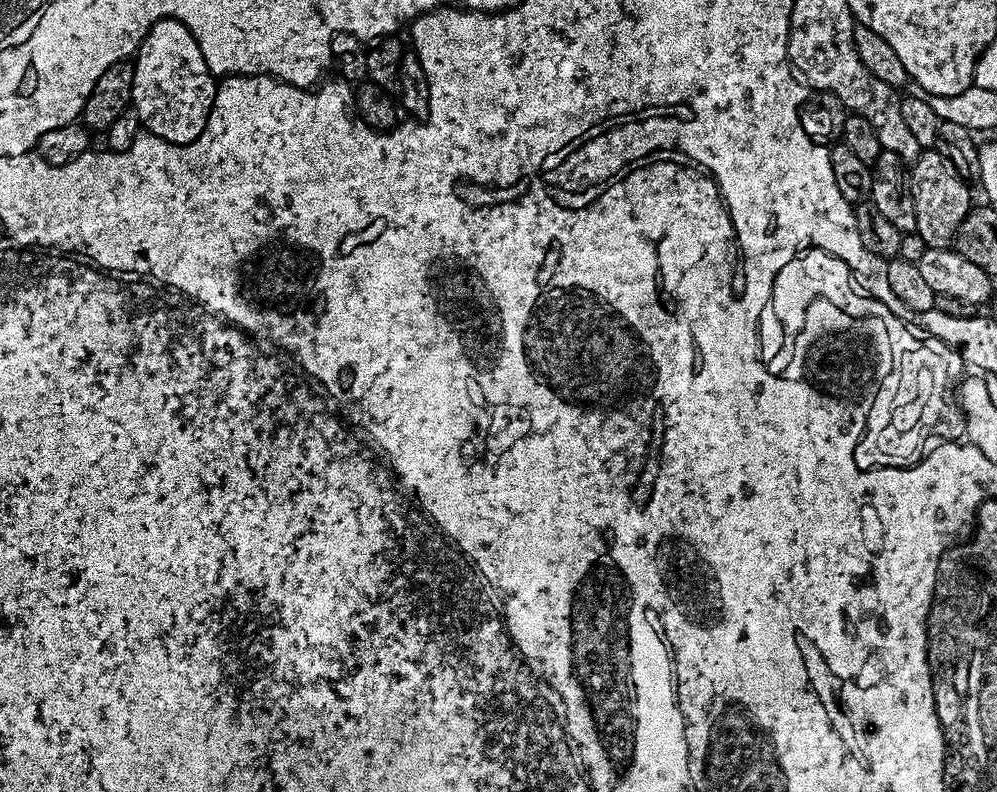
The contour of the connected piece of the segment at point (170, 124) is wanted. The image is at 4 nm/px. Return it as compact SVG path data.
M159 20L142 38L134 59L131 111L138 114L147 135L171 144L194 142L206 130L216 97L217 77L206 66L198 42L190 30L177 20Z

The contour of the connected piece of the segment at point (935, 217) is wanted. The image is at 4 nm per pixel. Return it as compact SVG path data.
M924 150L911 165L910 183L914 194L914 214L918 214L915 232L920 235L922 242L926 242L928 248L949 247L956 239L956 231L962 222L962 218L966 218L966 214L971 212L974 207L972 192L967 188L969 185L966 180L960 176L944 150Z

